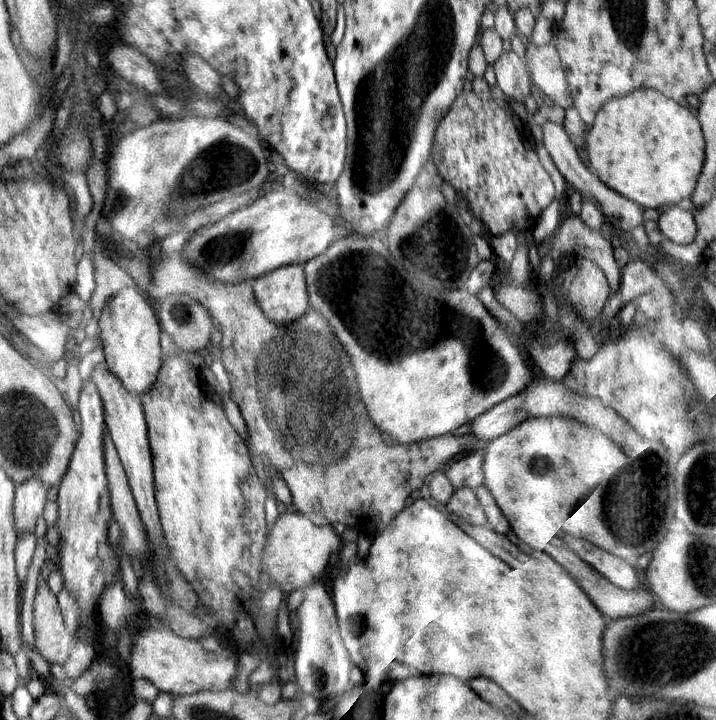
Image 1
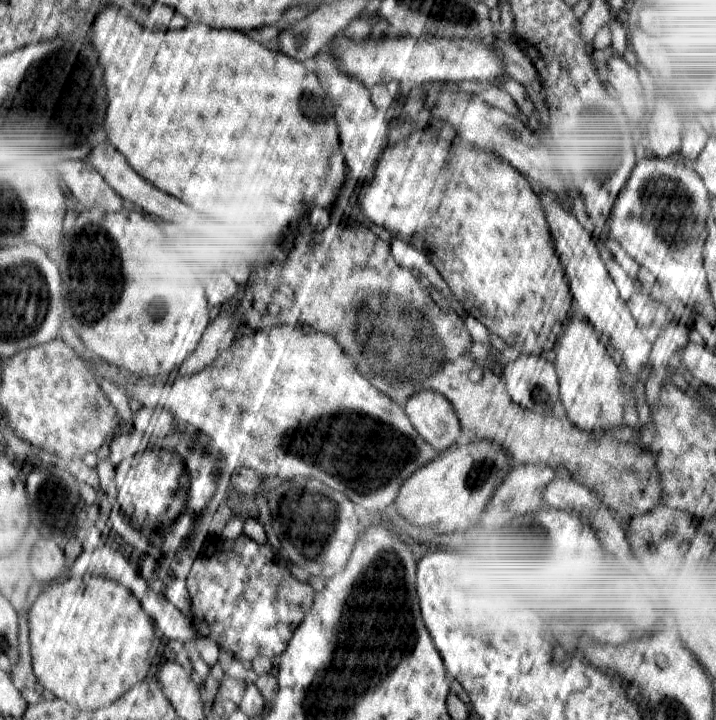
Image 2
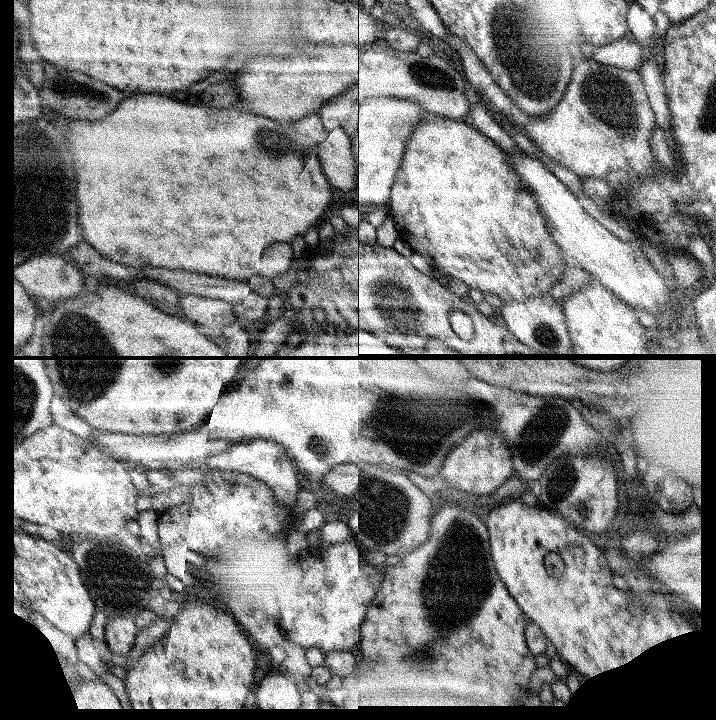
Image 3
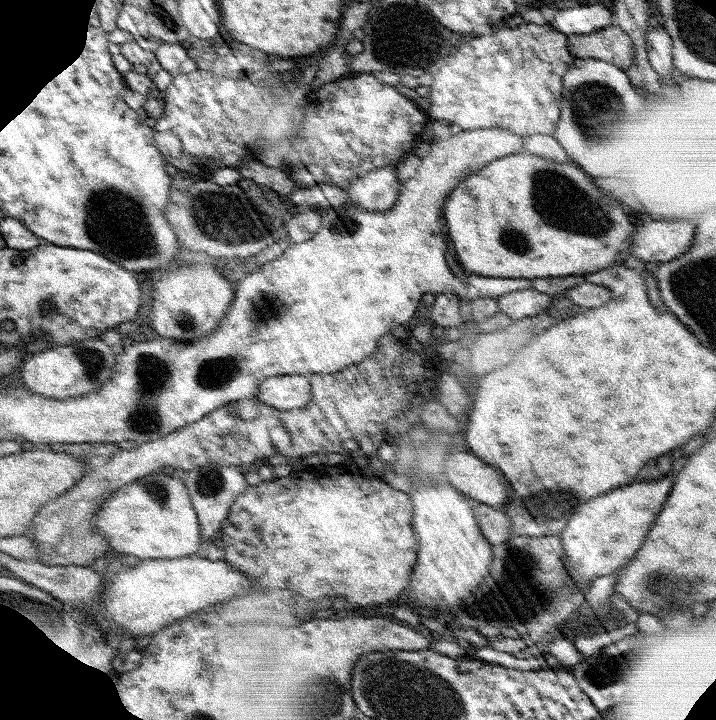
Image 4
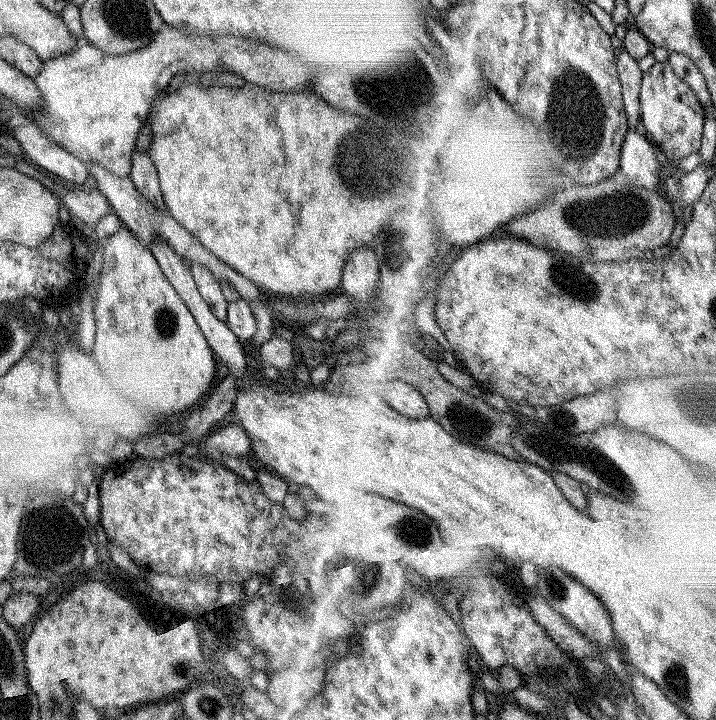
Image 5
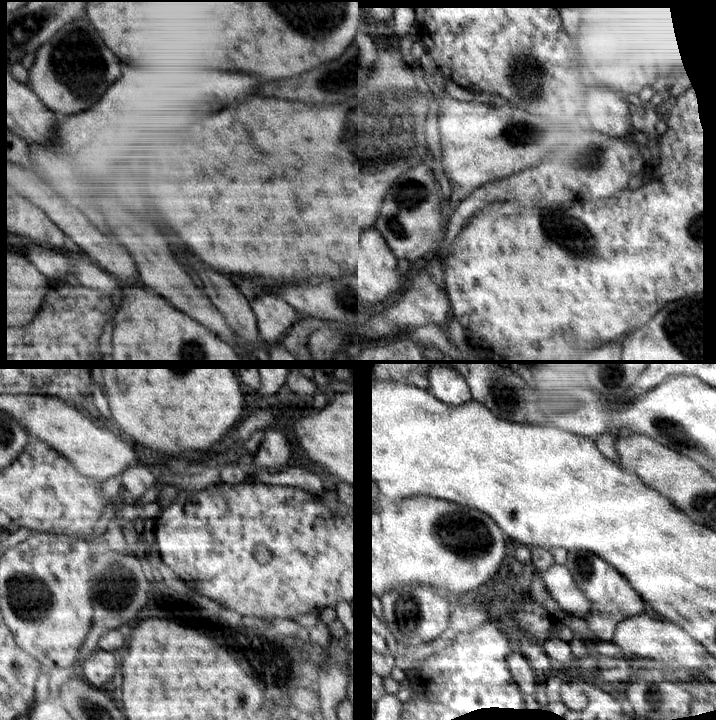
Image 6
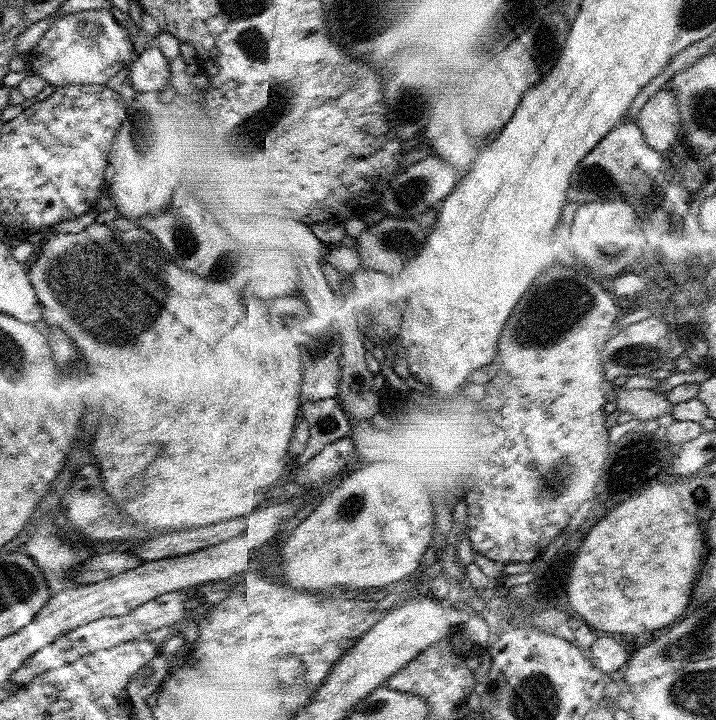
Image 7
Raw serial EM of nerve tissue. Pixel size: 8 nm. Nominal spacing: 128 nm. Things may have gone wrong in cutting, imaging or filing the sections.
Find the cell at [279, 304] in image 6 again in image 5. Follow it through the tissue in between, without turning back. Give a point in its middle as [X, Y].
[242, 321]

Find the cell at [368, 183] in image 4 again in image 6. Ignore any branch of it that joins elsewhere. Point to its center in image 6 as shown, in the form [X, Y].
[275, 453]

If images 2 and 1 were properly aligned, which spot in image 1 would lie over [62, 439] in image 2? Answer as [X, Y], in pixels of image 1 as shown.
[658, 346]

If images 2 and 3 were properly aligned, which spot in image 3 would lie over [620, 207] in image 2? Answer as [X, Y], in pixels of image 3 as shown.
[568, 119]

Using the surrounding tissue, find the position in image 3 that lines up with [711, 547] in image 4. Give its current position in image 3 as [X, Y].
[206, 13]

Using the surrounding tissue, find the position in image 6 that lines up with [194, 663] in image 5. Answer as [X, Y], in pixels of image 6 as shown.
[248, 701]

